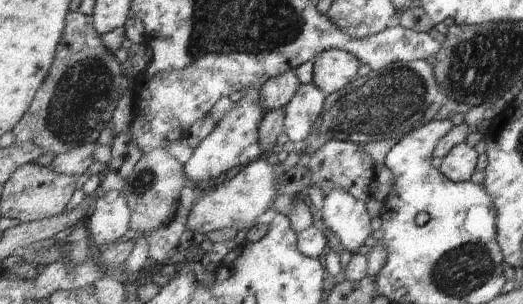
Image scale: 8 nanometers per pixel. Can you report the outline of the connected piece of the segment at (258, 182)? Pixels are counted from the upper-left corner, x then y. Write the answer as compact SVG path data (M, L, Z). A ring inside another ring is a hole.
M263 160L253 161L243 168L229 175L221 183L206 191L204 195L193 205L188 216L188 230L195 234L209 232L209 230L221 230L221 228L235 228L247 230L258 223L258 218L267 211L271 211L271 202L277 198L279 190L275 186L275 179L281 171L279 166L267 164Z

